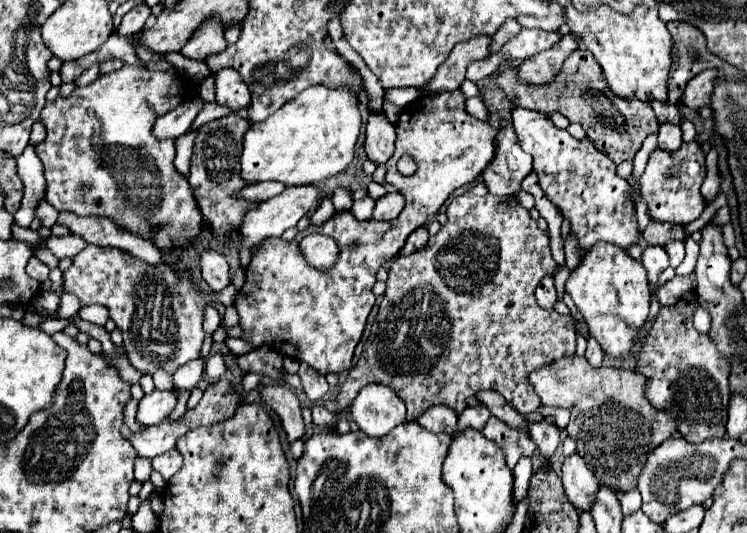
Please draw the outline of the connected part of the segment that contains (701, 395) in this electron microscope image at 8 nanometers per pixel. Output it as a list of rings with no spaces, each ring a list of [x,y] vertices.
[[[686,292],[684,298],[658,312],[644,346],[638,352],[638,372],[648,378],[648,400],[654,408],[664,408],[676,416],[680,434],[692,444],[710,438],[724,438],[728,414],[728,360],[716,352],[712,340],[692,326],[692,314],[698,306],[696,294]]]

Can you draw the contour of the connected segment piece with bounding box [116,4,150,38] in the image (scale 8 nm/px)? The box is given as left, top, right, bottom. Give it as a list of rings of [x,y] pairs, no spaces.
[[[140,4],[136,8],[132,8],[128,14],[124,14],[116,34],[124,36],[124,38],[132,38],[136,32],[140,32],[144,28],[146,18],[150,16],[150,8],[146,4]]]

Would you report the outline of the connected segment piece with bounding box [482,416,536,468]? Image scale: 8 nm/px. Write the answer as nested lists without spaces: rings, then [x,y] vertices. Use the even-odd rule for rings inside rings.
[[[494,416],[484,426],[482,434],[504,452],[508,468],[514,468],[514,464],[518,462],[520,456],[532,456],[536,450],[536,446],[532,444],[532,438],[524,430],[510,428],[502,420],[496,420]],[[520,442],[522,442],[522,446],[520,446]]]

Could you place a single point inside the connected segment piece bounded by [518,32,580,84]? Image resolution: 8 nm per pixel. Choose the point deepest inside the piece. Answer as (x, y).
(540, 68)

